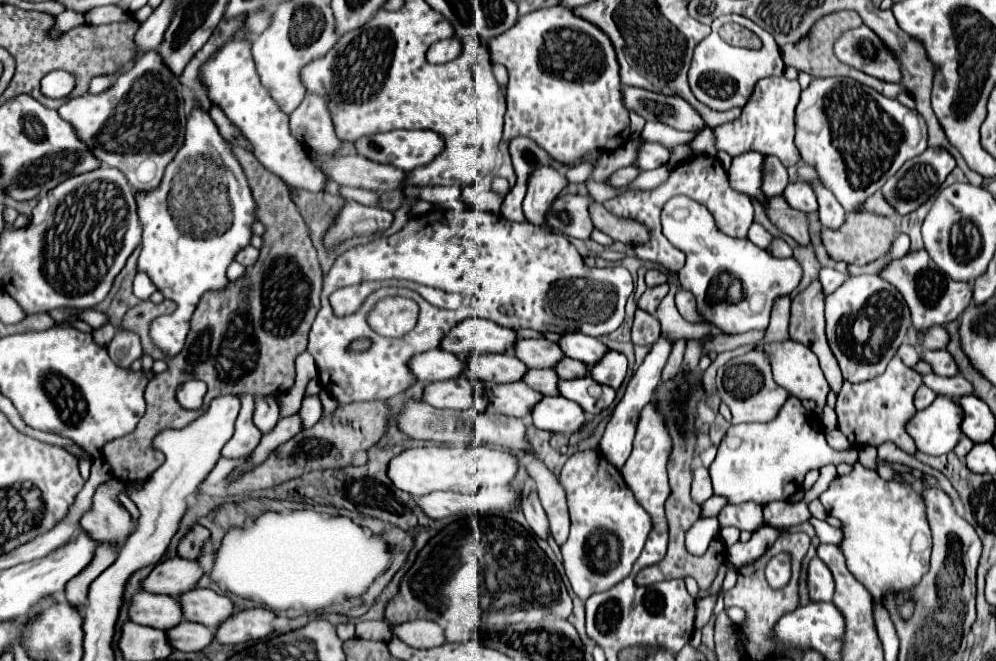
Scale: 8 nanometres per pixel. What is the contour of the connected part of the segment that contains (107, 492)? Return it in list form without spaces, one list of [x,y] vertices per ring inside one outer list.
[[[108,479],[108,481],[100,483],[100,485],[96,487],[94,497],[92,497],[92,507],[90,507],[90,509],[84,513],[84,517],[80,519],[82,531],[88,533],[88,535],[98,543],[98,547],[96,547],[96,551],[94,551],[92,561],[82,569],[82,573],[76,575],[76,577],[74,577],[72,581],[68,581],[68,585],[66,585],[66,591],[64,591],[64,593],[66,593],[66,601],[68,601],[72,607],[76,607],[76,609],[82,609],[82,607],[86,605],[86,595],[88,595],[90,583],[92,583],[104,569],[108,569],[108,565],[114,563],[120,545],[122,545],[124,539],[134,531],[134,523],[132,523],[130,513],[128,513],[126,507],[118,501],[118,495],[120,495],[122,491],[124,491],[124,485],[122,485],[122,481],[118,481],[118,479]]]

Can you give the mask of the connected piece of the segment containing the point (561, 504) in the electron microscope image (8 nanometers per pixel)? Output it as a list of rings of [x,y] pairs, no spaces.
[[[530,459],[526,463],[526,471],[534,479],[542,507],[548,515],[550,533],[552,533],[554,541],[558,545],[562,545],[568,539],[568,529],[570,529],[570,517],[568,517],[564,489],[560,489],[558,477],[540,459]]]

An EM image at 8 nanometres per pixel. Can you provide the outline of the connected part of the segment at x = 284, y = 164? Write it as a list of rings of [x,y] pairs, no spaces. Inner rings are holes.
[[[232,39],[206,59],[206,63],[200,67],[200,83],[206,87],[206,95],[210,103],[218,105],[230,123],[238,127],[240,133],[250,141],[252,153],[270,173],[278,175],[290,187],[322,191],[326,177],[310,163],[304,149],[300,149],[298,141],[290,133],[290,117],[282,113],[282,109],[272,101],[270,93],[260,83],[250,47],[252,43],[246,39]]]

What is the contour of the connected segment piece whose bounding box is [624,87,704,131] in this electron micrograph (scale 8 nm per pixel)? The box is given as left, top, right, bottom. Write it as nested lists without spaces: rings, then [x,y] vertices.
[[[624,87],[624,107],[646,121],[662,121],[678,131],[704,129],[702,117],[680,97],[666,97],[640,87]]]

